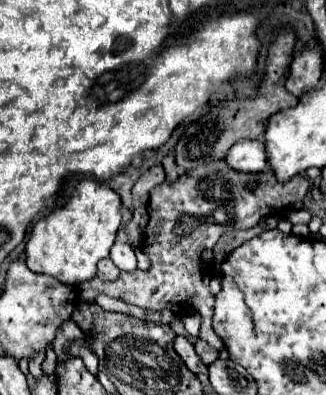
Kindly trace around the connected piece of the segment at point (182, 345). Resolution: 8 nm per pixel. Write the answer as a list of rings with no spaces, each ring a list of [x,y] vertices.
[[[176,336],[174,338],[174,350],[182,358],[182,362],[188,366],[188,370],[192,370],[194,374],[208,374],[208,367],[202,364],[202,360],[198,358],[198,354],[196,354],[194,346],[188,342],[188,338]]]

